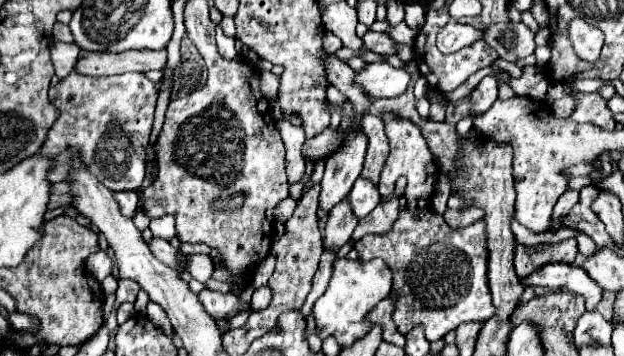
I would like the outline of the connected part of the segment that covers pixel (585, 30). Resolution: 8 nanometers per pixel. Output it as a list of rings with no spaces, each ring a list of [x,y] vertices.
[[[575,18],[569,24],[569,36],[579,58],[589,62],[595,62],[599,58],[604,45],[604,34],[597,26],[591,26],[585,20]]]

